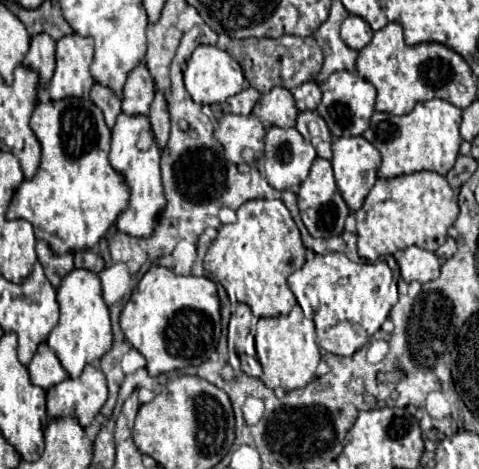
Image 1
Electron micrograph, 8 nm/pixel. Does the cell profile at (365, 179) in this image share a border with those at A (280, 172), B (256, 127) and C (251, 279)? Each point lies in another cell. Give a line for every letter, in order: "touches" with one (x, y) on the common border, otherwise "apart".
A: apart
B: apart
C: apart

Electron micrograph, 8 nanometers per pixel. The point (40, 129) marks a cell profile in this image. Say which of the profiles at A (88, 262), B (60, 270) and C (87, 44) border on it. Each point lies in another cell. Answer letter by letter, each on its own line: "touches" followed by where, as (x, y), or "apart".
A: touches (83, 249)
B: touches (52, 248)
C: touches (68, 96)

